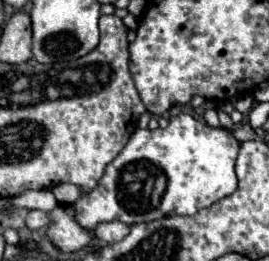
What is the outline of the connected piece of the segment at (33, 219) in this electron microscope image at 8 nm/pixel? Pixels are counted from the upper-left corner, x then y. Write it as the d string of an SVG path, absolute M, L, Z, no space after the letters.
M30 210L26 216L26 226L30 230L38 230L38 228L46 228L50 224L50 218L46 212L42 210Z

